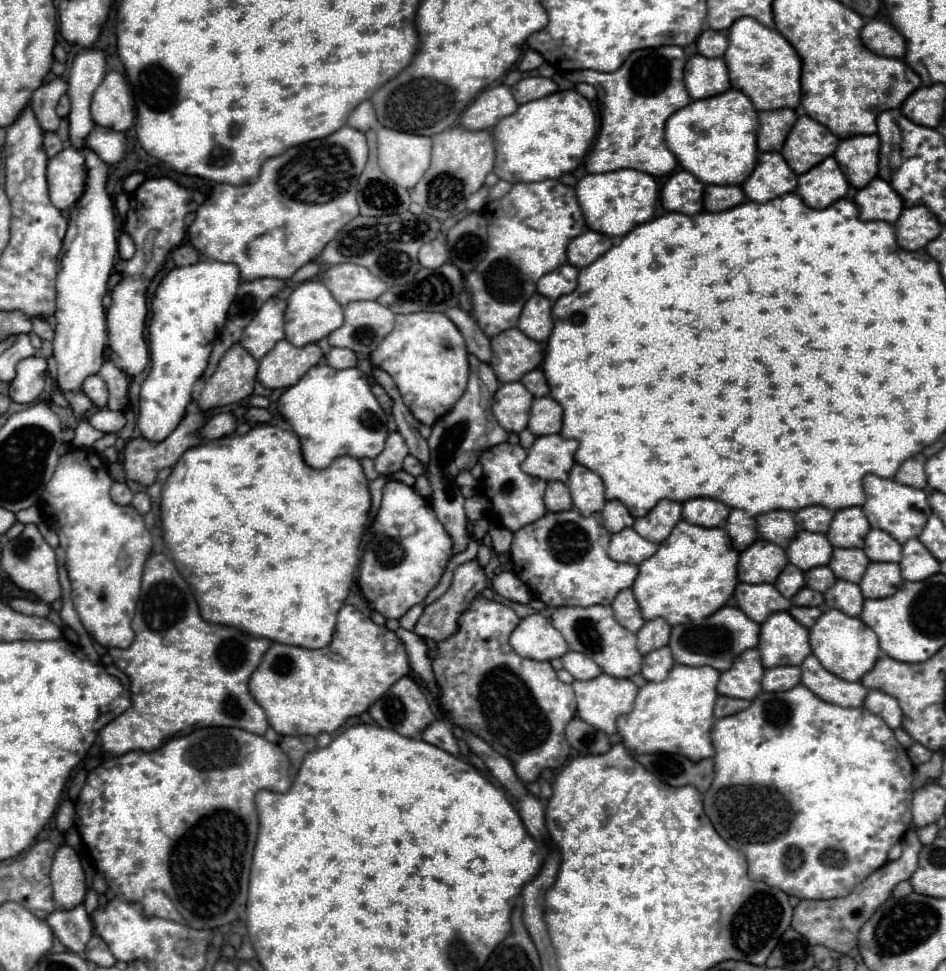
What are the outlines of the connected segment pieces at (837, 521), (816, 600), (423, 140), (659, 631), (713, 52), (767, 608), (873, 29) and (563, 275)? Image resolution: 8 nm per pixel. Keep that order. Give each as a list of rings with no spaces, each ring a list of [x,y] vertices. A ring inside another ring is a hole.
[[[849,507],[835,513],[831,529],[827,531],[833,547],[863,547],[865,535],[869,533],[869,521],[861,507]]]
[[[803,587],[793,599],[793,605],[805,605],[805,607],[821,607],[823,605],[823,593],[817,593],[809,587]]]
[[[381,127],[377,131],[377,153],[381,171],[397,185],[411,189],[429,169],[431,137],[397,133]]]
[[[651,619],[637,631],[637,649],[647,655],[653,649],[665,647],[669,643],[671,625],[665,619]]]
[[[705,29],[697,39],[697,53],[703,57],[723,57],[727,49],[727,37],[721,31]]]
[[[739,583],[735,587],[735,599],[739,609],[755,623],[763,623],[771,613],[791,609],[791,601],[785,599],[769,583],[759,583],[759,585]]]
[[[879,19],[869,21],[863,31],[861,31],[861,41],[863,45],[883,57],[895,57],[903,59],[905,57],[905,39],[897,29],[889,23],[883,23]]]
[[[565,263],[559,269],[547,273],[545,277],[541,277],[541,281],[537,281],[537,293],[549,297],[549,299],[559,299],[561,295],[571,293],[577,287],[577,267]]]

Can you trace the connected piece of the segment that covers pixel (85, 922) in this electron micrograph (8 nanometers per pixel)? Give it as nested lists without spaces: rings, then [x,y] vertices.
[[[83,905],[65,911],[53,911],[47,917],[49,927],[53,929],[55,937],[73,953],[83,953],[87,941],[91,939],[91,921]]]

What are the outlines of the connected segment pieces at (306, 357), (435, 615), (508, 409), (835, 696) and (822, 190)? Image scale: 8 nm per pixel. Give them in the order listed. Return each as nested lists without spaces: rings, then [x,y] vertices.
[[[281,339],[261,361],[257,379],[269,389],[283,389],[295,385],[313,365],[321,363],[323,353],[319,345],[311,343],[305,347],[295,347]]]
[[[477,559],[459,565],[457,571],[455,571],[455,577],[453,577],[453,583],[451,583],[449,591],[443,597],[439,597],[435,603],[431,603],[431,605],[427,605],[423,609],[423,615],[415,623],[415,633],[423,635],[423,637],[429,637],[433,641],[443,641],[445,637],[453,635],[457,631],[457,617],[461,615],[463,609],[469,607],[471,599],[477,593],[481,593],[485,587],[487,587],[487,577],[485,577],[485,571],[483,571],[483,567],[479,565]]]
[[[503,383],[495,393],[493,415],[505,431],[519,433],[527,427],[533,395],[523,383]]]
[[[809,655],[803,665],[801,665],[801,683],[809,687],[817,697],[821,697],[827,703],[841,705],[841,707],[861,707],[869,689],[865,689],[859,681],[849,683],[827,669],[819,663],[815,655]]]
[[[827,157],[807,173],[799,175],[797,195],[805,201],[805,205],[813,209],[825,209],[833,201],[845,197],[849,191],[849,183],[839,169],[835,157]]]

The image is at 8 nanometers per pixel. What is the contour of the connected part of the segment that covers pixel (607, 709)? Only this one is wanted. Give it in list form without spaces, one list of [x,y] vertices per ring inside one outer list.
[[[599,675],[591,681],[575,681],[573,683],[575,697],[577,697],[577,715],[583,721],[589,721],[595,729],[601,729],[603,733],[617,733],[615,721],[619,715],[625,715],[633,709],[633,699],[637,695],[637,685],[631,679],[615,679],[609,675]]]

